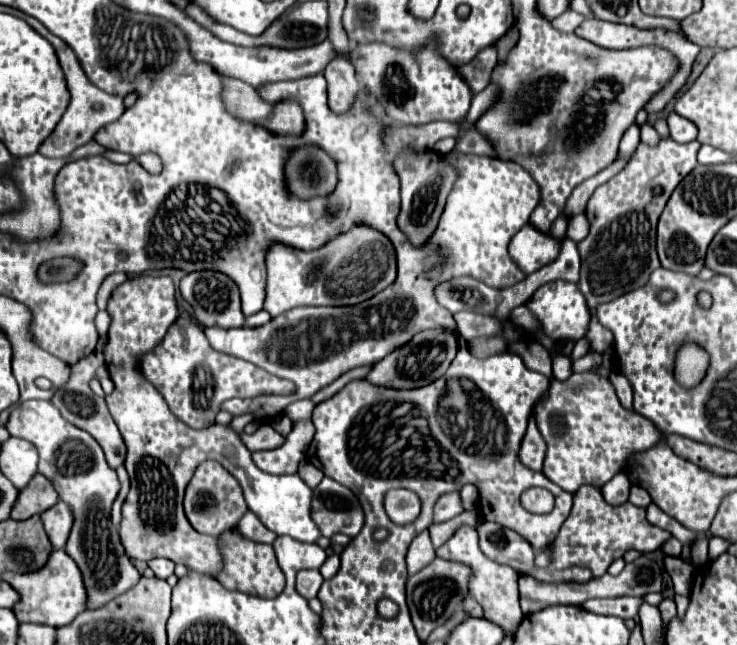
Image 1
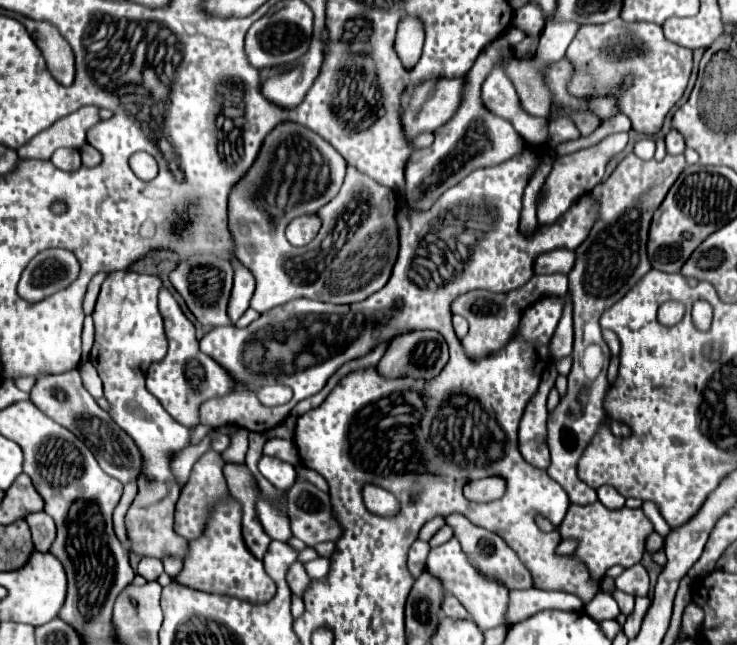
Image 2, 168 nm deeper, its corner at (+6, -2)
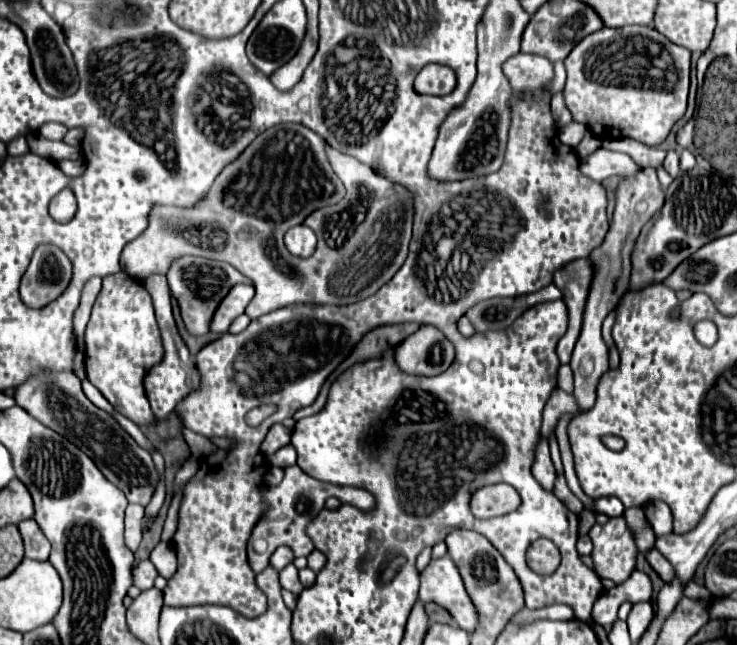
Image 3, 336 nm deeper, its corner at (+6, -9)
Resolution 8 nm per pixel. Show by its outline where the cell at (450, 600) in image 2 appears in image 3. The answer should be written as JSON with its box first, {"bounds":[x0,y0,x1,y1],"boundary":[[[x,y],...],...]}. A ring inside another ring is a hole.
{"bounds":[424,603,454,623],"boundary":[[[424,603],[424,609],[426,609],[426,615],[428,615],[430,623],[454,623],[450,613],[436,603]]]}

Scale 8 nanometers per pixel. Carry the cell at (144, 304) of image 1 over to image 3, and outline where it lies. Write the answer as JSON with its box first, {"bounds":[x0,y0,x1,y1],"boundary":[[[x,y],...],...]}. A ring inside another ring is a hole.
{"bounds":[84,271,164,423],"boundary":[[[122,271],[106,277],[102,283],[102,291],[92,307],[92,317],[85,330],[84,353],[88,381],[114,405],[114,409],[134,423],[152,423],[154,415],[142,379],[150,367],[160,363],[164,349],[148,291]]]}

